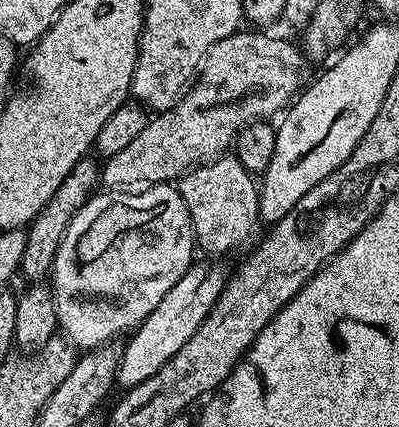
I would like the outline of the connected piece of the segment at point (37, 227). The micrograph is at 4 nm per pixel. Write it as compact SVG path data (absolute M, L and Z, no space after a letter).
M92 157L80 159L78 165L74 165L74 169L70 169L70 173L62 181L62 185L56 190L54 197L50 197L47 205L28 224L26 228L28 232L26 249L22 253L19 270L19 274L21 276L25 275L28 281L43 280L51 272L52 262L58 253L58 245L62 241L70 221L78 213L78 209L82 209L82 205L86 205L86 201L92 198L97 190L98 184L102 179L102 167L99 162L96 164L95 161L97 162Z

